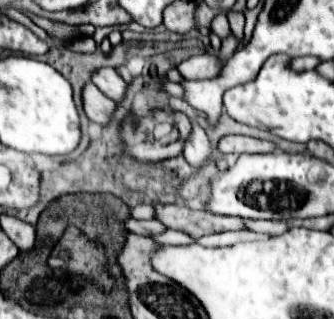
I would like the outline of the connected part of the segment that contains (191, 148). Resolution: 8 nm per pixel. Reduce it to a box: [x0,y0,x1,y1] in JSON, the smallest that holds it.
[181,123,211,167]

